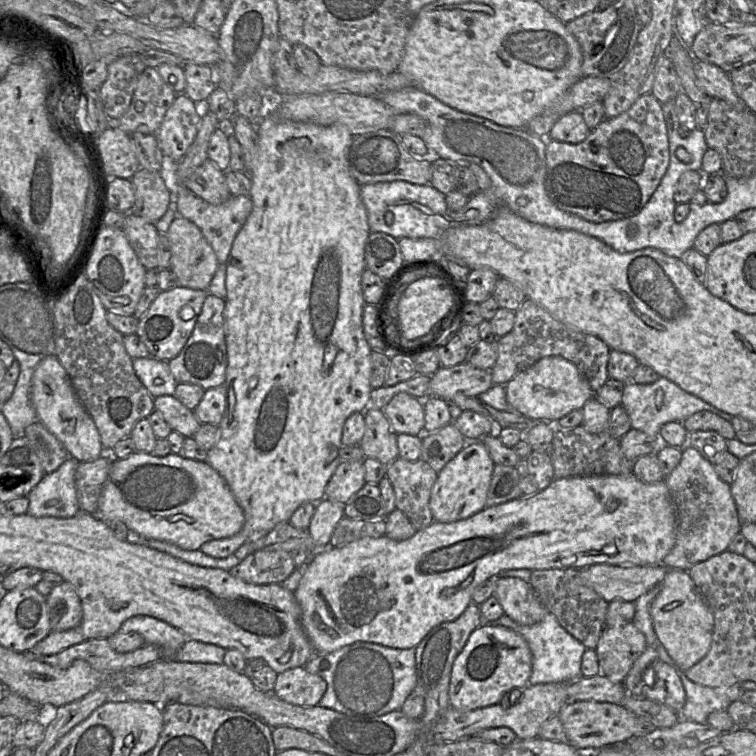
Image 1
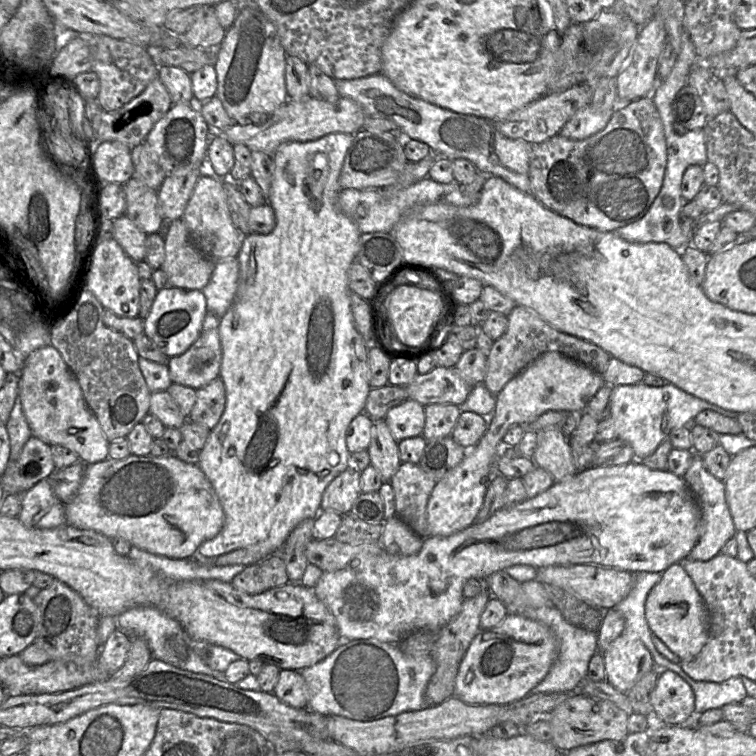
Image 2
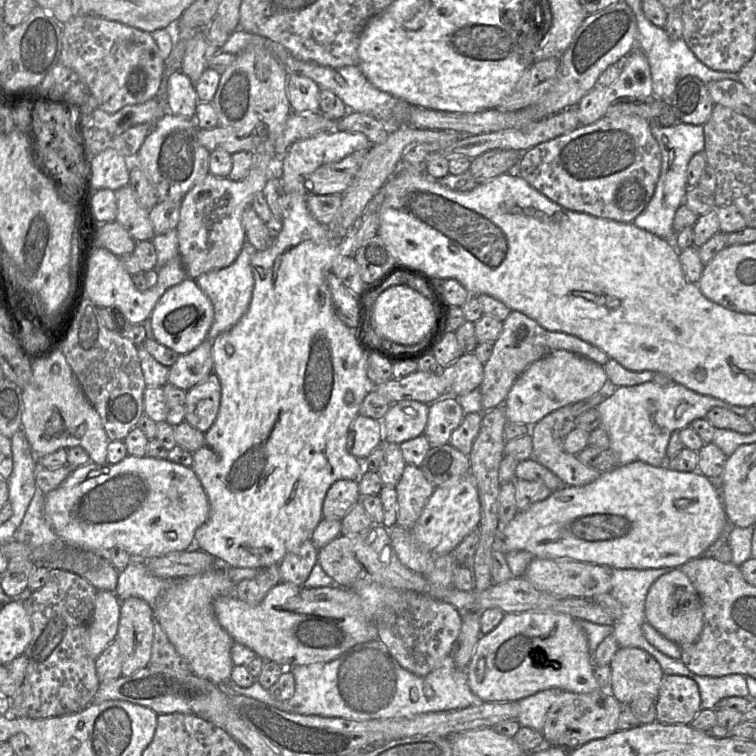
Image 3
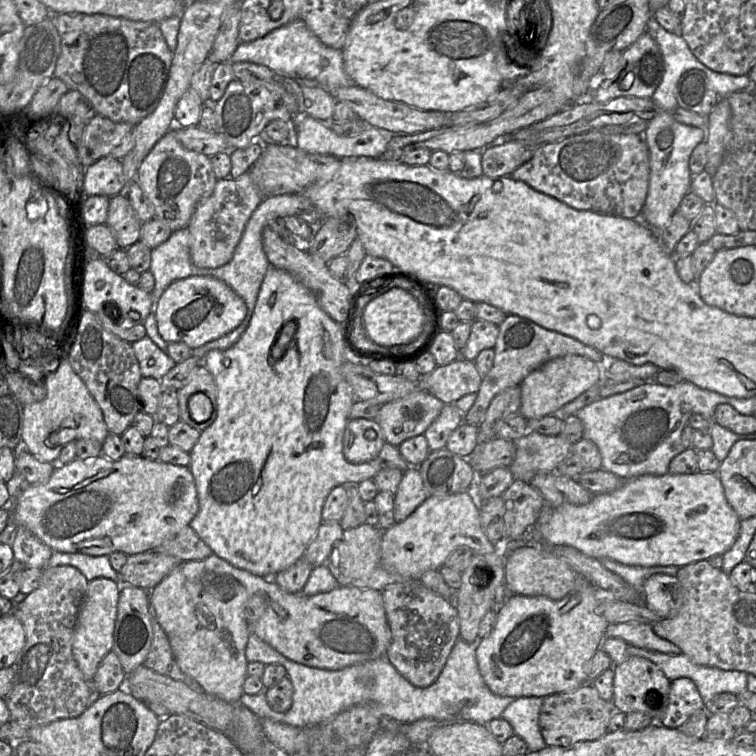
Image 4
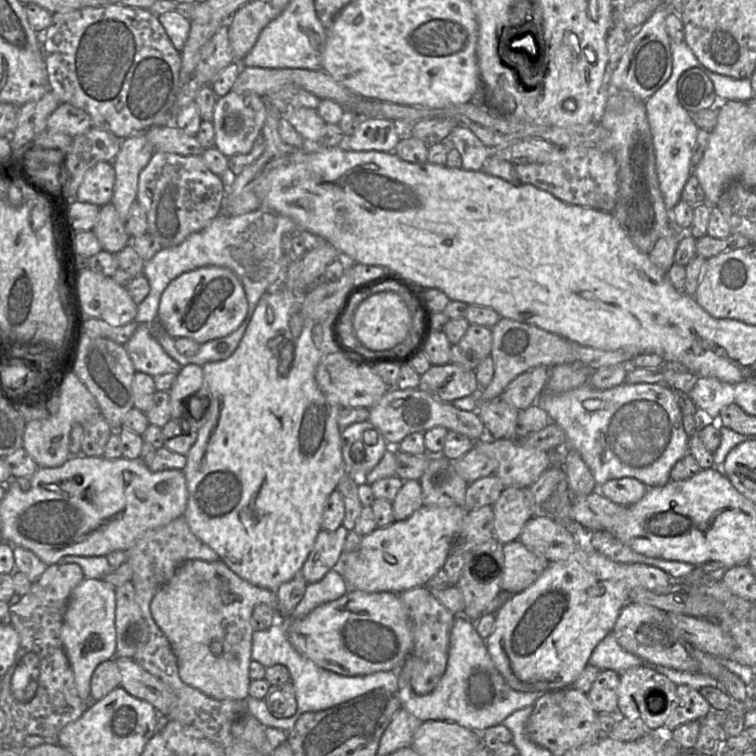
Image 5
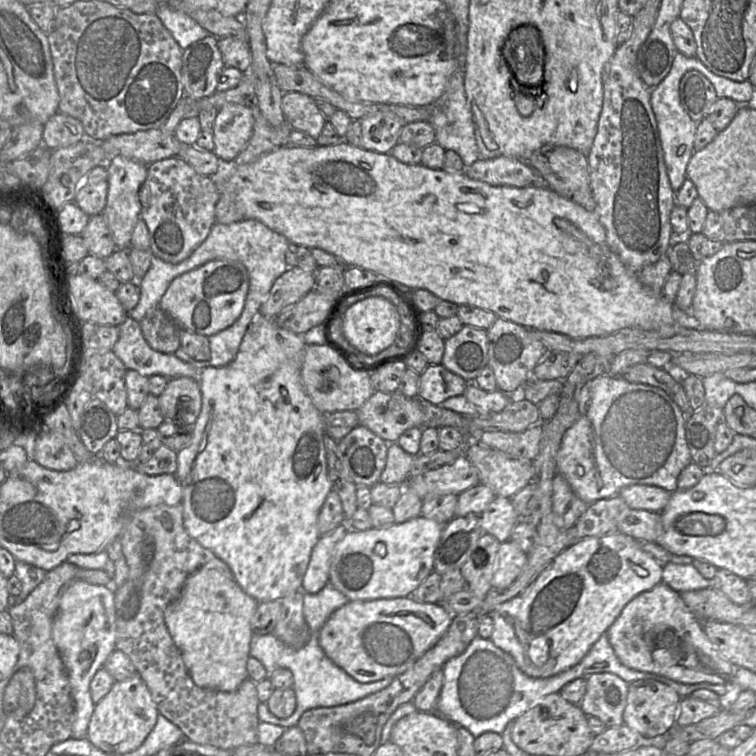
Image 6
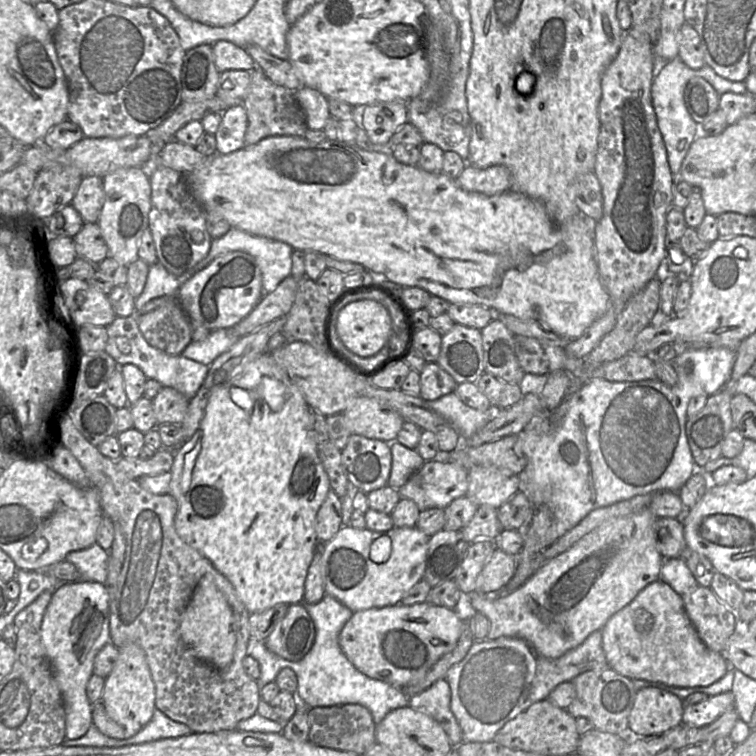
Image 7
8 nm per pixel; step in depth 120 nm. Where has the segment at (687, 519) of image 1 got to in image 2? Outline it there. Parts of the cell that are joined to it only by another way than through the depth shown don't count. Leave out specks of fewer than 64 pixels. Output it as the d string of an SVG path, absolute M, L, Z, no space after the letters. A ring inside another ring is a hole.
M694 455L691 465L684 474L683 479L701 509L700 537L686 559L708 561L718 555L725 543L734 537L737 532L726 502L725 484L706 469L704 461L699 455Z

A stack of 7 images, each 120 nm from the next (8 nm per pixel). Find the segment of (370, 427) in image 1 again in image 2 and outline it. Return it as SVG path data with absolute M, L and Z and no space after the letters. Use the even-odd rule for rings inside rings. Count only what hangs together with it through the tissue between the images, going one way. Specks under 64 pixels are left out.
M374 420L367 452L371 464L380 473L383 481L390 481L401 464L398 441L392 436L384 420Z

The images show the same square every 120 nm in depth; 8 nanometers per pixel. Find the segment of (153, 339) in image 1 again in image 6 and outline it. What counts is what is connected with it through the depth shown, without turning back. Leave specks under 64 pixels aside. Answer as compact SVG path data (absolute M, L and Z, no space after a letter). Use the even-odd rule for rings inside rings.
M214 260L176 277L160 300L161 308L181 329L212 336L241 316L249 289L246 267L237 261Z

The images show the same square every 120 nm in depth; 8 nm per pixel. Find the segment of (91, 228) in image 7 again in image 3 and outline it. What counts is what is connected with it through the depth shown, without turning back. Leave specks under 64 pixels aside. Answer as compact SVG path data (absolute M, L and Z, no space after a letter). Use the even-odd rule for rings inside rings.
M127 185L115 192L118 205L116 221L136 242L152 240L155 232L149 219L149 210L139 205L134 190Z

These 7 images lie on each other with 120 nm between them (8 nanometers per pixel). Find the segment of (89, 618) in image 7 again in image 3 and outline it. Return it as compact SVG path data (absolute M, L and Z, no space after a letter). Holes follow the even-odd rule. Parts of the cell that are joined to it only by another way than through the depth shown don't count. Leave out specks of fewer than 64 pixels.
M98 590L87 637L87 650L94 659L97 659L115 640L120 615L121 601L116 594L107 590Z

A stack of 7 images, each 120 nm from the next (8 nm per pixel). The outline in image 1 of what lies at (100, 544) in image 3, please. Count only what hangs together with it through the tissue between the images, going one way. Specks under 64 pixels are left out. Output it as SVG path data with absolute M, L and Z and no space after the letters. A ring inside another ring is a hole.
M135 451L123 459L113 460L108 478L98 500L97 513L93 514L109 523L122 521L148 539L165 541L183 550L194 551L209 541L231 537L243 527L245 517L222 476L207 462L188 459L170 453L164 457Z

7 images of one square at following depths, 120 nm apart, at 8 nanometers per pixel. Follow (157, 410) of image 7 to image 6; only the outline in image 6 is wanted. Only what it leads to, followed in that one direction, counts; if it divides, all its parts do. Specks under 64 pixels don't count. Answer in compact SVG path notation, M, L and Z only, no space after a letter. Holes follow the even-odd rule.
M171 378L158 399L165 419L180 426L193 426L202 409L202 394L196 378Z

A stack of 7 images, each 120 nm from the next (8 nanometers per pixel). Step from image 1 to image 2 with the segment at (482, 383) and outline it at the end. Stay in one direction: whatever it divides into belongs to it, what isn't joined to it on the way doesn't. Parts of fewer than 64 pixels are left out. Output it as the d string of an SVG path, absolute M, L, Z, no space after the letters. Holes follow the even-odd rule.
M438 365L428 373L417 373L406 385L408 397L423 406L435 403L461 406L472 387L460 376L455 367Z

